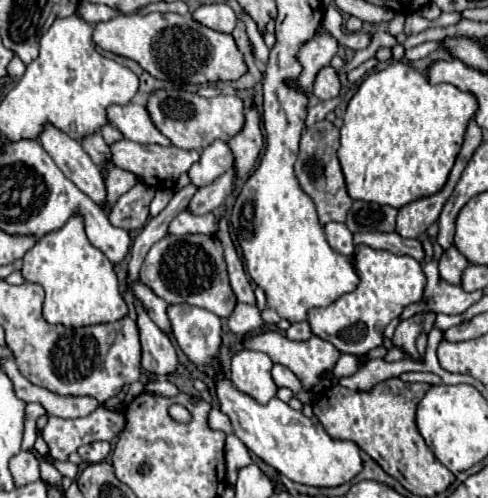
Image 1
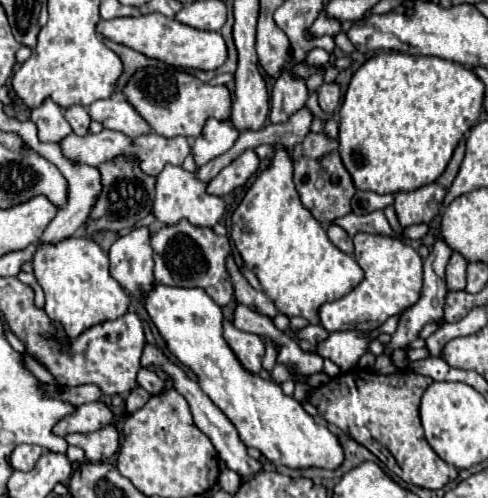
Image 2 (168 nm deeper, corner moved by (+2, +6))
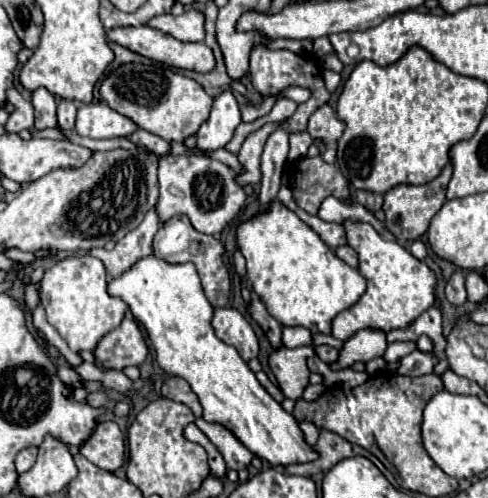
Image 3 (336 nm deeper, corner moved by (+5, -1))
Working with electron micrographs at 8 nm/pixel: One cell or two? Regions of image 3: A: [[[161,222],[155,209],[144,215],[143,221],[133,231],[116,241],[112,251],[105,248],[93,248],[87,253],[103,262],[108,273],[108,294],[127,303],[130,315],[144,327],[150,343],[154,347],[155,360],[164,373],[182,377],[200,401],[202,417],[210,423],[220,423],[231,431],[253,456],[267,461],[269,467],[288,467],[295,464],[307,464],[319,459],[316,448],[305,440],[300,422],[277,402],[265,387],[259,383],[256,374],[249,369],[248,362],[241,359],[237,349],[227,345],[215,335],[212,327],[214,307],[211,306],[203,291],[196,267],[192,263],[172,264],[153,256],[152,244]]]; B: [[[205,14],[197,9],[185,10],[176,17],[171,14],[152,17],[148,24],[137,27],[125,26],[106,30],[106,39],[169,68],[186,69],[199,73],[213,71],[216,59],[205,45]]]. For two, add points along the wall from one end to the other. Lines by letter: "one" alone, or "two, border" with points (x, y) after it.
A: two, border (151, 255), (149, 254), (139, 259), (119, 275), (108, 278)
B: two, border (147, 24), (167, 32), (179, 40), (203, 42)

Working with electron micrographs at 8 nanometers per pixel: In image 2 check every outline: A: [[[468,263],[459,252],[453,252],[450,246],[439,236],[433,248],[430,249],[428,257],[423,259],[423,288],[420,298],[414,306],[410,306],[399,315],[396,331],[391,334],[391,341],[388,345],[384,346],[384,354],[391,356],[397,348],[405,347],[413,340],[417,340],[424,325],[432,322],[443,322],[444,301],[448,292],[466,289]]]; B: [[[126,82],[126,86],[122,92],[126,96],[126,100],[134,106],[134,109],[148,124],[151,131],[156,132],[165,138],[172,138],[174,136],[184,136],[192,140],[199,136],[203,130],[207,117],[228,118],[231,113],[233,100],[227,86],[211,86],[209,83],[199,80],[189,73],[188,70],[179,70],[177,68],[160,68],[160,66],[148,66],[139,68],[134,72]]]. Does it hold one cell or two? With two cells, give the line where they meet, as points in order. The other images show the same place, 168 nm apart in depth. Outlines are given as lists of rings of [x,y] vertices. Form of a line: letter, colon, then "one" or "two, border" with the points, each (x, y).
A: two, border (452, 251), (444, 269), (444, 280), (449, 290)
B: one

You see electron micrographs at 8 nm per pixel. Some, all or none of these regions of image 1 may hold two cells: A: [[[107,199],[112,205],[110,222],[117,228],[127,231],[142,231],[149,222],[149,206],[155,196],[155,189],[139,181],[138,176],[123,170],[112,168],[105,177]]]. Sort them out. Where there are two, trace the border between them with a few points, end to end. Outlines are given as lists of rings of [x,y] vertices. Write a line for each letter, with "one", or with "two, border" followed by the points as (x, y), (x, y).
A: two, border (138, 180), (125, 193), (112, 205)

